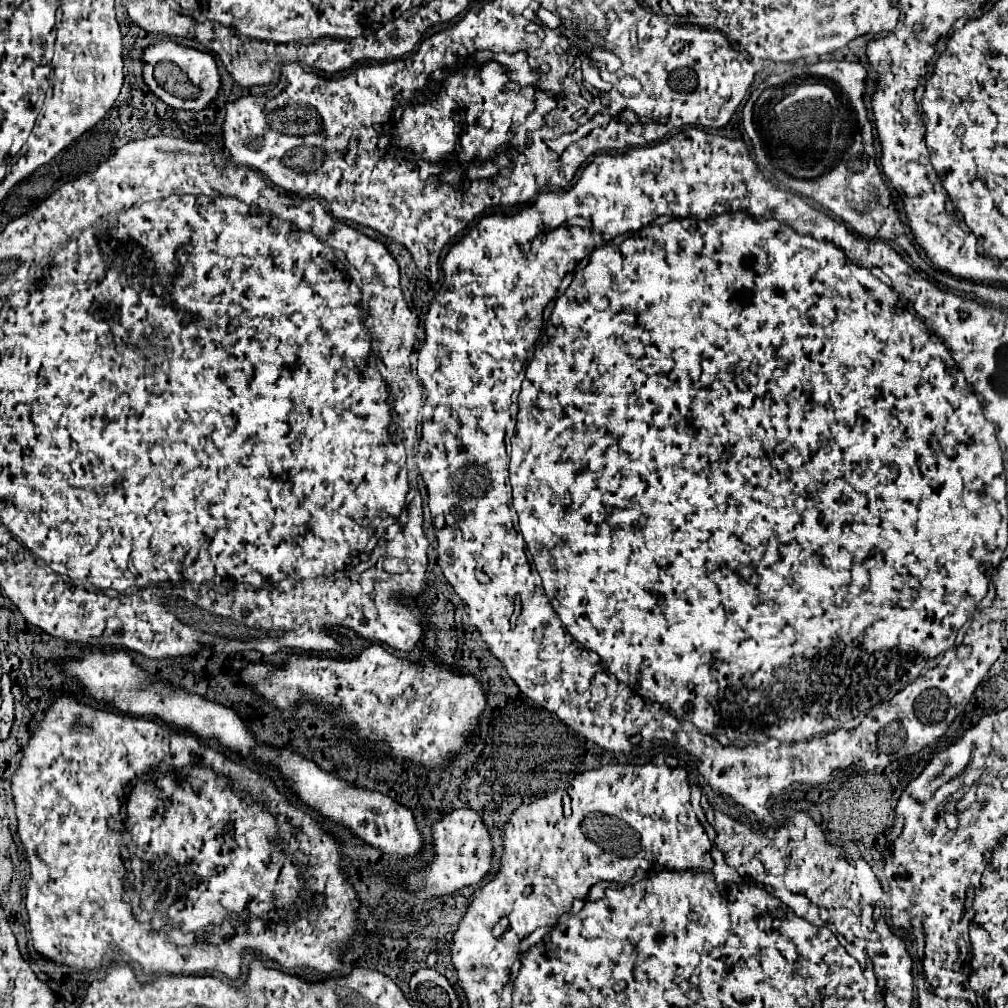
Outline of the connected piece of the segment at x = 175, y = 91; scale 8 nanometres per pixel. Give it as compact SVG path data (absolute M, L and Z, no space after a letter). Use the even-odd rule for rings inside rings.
M161 39L157 41L155 45L147 47L145 49L145 59L143 63L147 67L143 67L143 77L145 77L145 83L149 85L149 89L163 101L167 103L169 107L173 109L187 109L187 111L201 111L201 109L207 109L209 103L215 101L217 93L219 93L219 87L221 87L221 77L219 77L219 71L217 71L217 63L213 59L211 53L205 53L205 51L197 51L197 49L189 49L185 45L177 45L175 41L171 39ZM163 63L163 65L175 65L179 67L189 81L169 81L169 77L165 81L157 81L155 79L155 67Z

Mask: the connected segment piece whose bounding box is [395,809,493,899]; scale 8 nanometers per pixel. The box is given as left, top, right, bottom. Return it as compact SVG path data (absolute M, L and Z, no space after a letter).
M459 809L445 815L441 821L433 825L435 839L435 855L433 863L423 871L411 871L411 875L403 879L395 879L395 883L405 883L419 899L439 897L443 893L453 893L467 885L477 885L491 869L493 859L493 843L489 829L483 825L481 817L473 809Z

